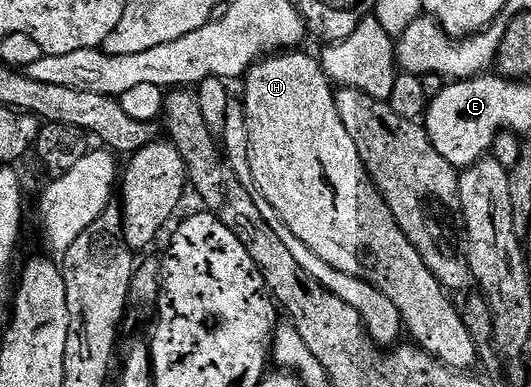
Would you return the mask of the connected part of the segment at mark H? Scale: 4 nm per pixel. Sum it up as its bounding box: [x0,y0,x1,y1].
[240,50,480,369]

